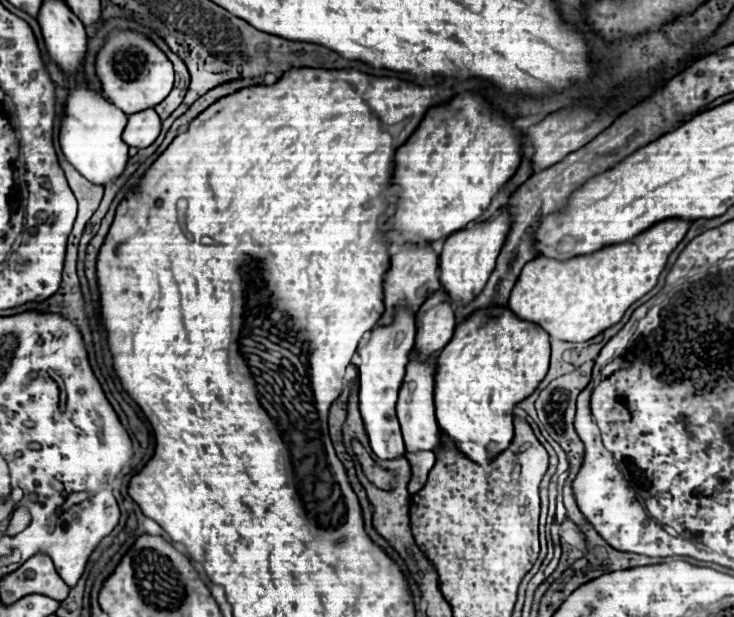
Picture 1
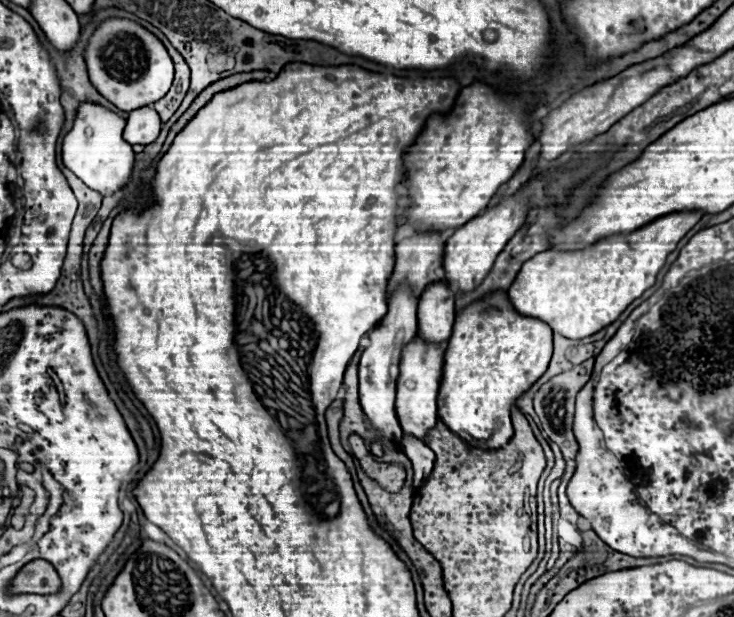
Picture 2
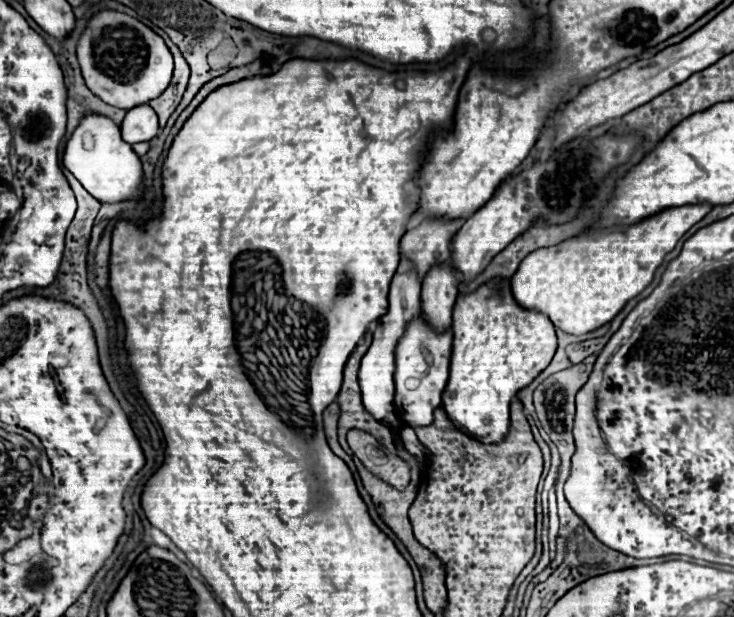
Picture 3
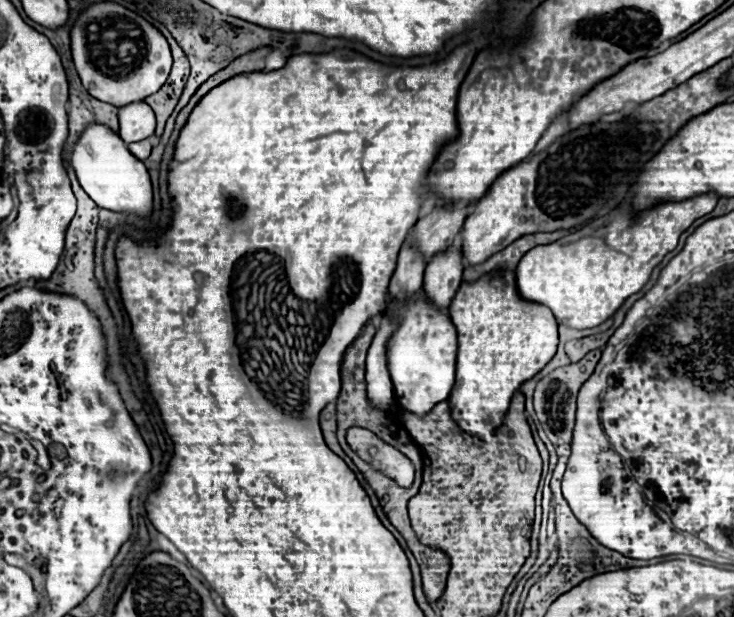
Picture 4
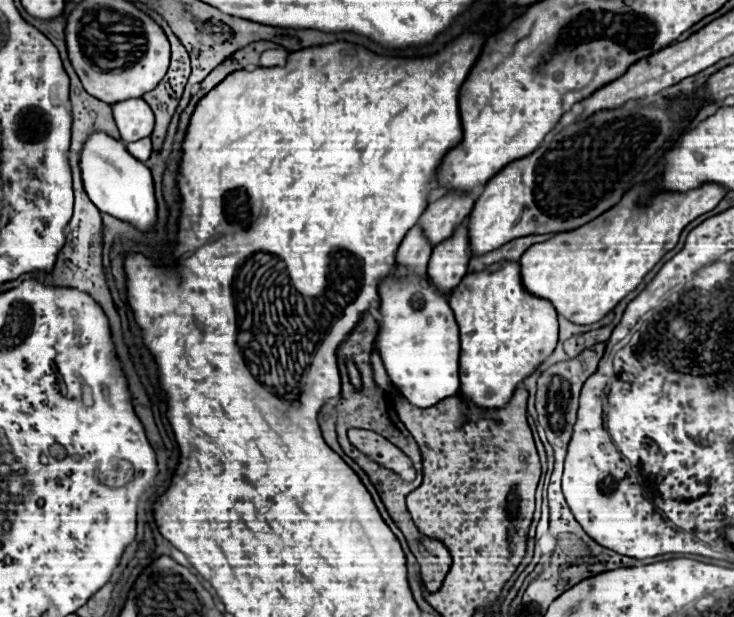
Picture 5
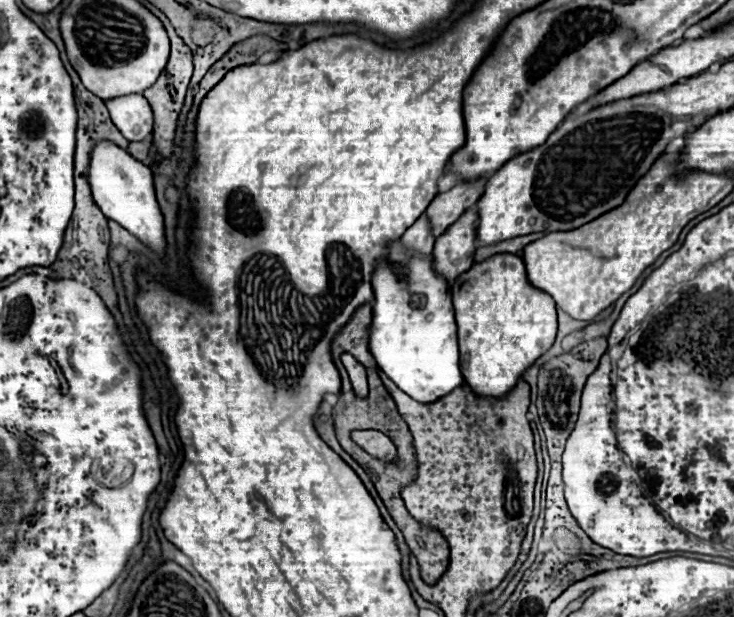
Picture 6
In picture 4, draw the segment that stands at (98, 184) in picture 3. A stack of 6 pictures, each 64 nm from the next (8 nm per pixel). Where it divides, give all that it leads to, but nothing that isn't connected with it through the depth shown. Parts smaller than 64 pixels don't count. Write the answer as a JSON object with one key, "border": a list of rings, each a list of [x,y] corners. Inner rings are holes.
{"border":[[[92,122],[76,140],[68,164],[74,168],[78,182],[86,194],[102,208],[114,212],[136,212],[146,216],[152,210],[152,186],[144,164],[128,150],[128,144],[108,126]]]}

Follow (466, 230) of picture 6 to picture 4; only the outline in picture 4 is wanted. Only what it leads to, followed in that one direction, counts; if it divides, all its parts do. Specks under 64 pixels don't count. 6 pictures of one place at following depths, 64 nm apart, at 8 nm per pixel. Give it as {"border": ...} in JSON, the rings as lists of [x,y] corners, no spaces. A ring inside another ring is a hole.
{"border":[[[460,248],[436,254],[424,272],[424,292],[430,302],[440,310],[448,310],[456,290],[462,282],[462,256]]]}

